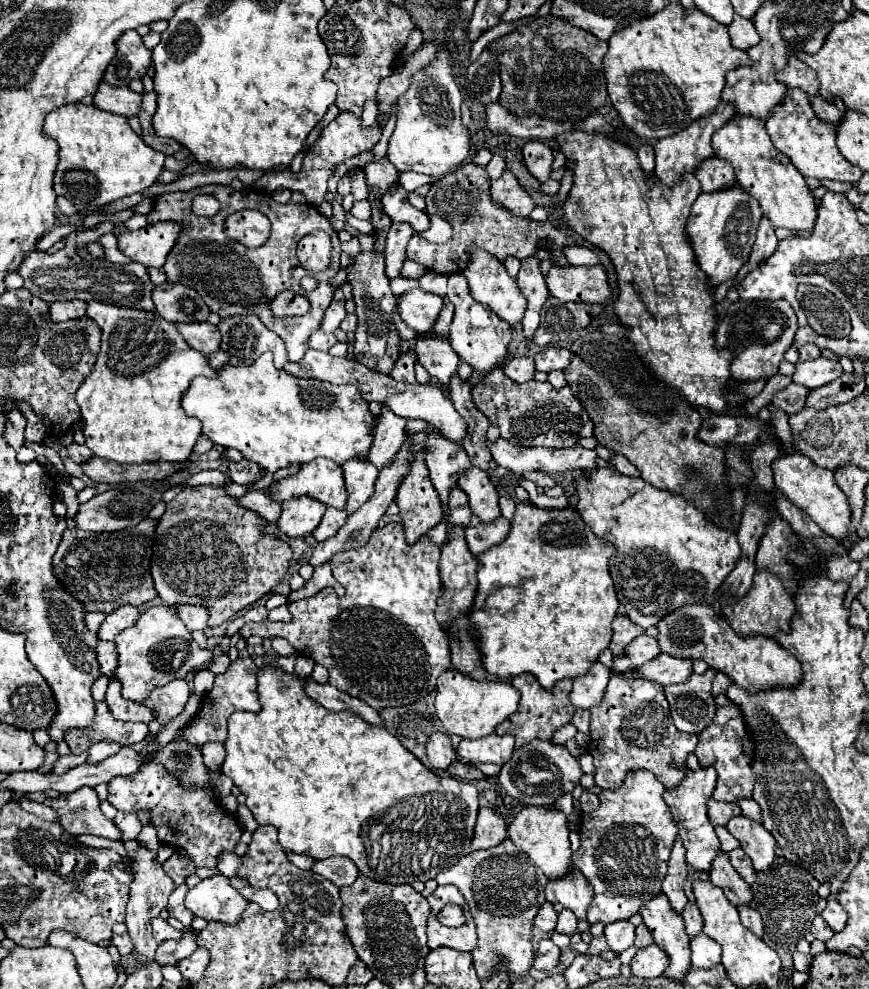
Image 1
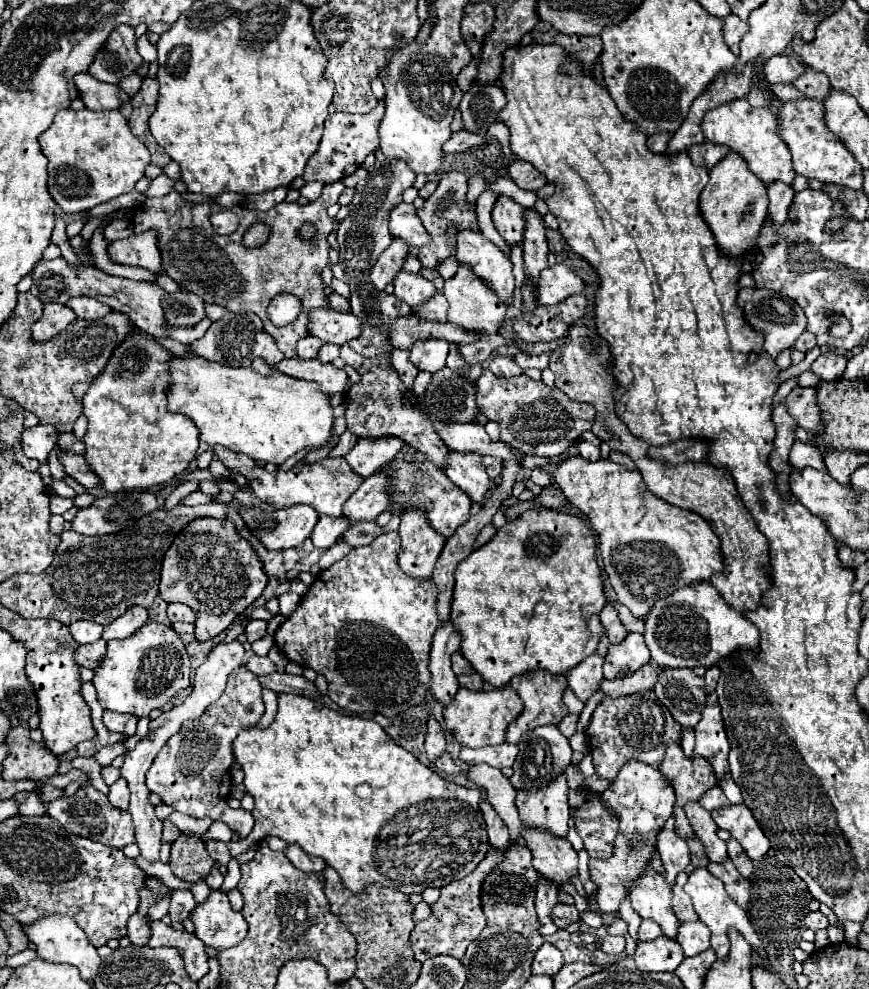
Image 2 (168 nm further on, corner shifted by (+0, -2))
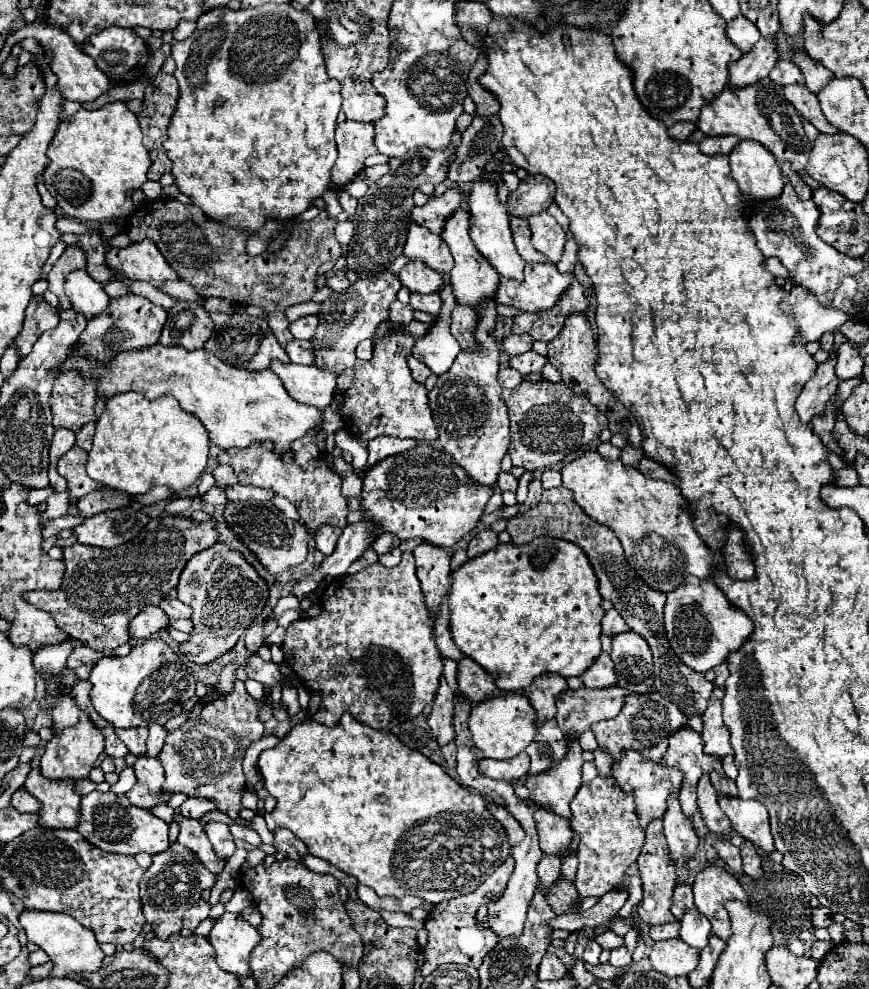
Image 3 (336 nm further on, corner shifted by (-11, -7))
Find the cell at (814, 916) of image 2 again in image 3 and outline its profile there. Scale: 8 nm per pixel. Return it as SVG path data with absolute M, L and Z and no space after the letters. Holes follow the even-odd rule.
M818 906L818 908L812 910L812 924L814 924L814 928L828 928L828 926L832 926L836 922L842 924L844 920L846 920L844 914L832 912L832 910L824 908L824 906Z

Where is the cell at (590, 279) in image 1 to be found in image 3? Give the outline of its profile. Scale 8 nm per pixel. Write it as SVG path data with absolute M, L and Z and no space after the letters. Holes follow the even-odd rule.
M526 264L524 282L500 278L496 302L514 306L522 312L550 310L570 284L572 274L560 274L554 264Z

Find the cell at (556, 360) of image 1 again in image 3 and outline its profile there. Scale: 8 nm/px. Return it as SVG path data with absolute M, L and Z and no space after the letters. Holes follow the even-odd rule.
M524 352L520 356L510 356L510 366L524 376L532 374L532 372L540 372L546 362L548 360L536 352Z

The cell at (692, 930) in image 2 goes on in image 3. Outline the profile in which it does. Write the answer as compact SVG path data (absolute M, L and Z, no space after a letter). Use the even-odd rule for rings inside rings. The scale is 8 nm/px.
M696 908L688 910L684 914L684 918L680 920L680 924L682 924L680 938L688 946L694 946L698 950L704 950L708 946L708 940L712 936L712 926L710 926L708 918L704 918Z

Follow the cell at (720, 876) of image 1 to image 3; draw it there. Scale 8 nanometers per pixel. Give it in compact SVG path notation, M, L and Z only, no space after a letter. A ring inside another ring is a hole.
M702 776L702 780L698 782L698 810L700 816L706 824L706 828L722 838L730 838L732 826L728 822L728 818L722 814L718 802L716 802L716 790L710 784L708 776Z

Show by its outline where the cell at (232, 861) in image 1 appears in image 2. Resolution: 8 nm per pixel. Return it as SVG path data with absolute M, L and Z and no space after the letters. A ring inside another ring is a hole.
M207 839L207 841L205 841L205 847L207 847L209 855L213 857L213 861L217 861L217 863L221 863L221 865L227 865L227 863L229 863L231 853L229 853L229 849L227 849L227 843L217 841L217 839Z

